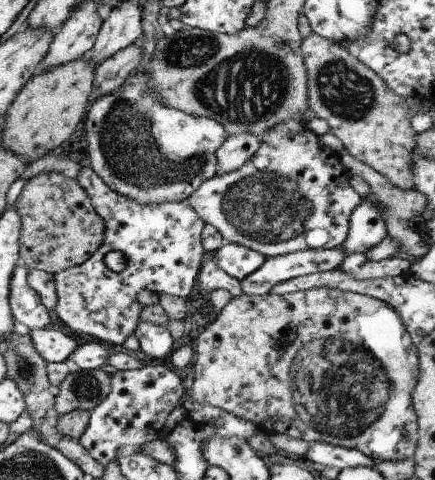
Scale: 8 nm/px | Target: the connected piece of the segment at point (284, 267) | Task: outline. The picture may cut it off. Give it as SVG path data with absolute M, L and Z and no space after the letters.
M337 248L328 250L299 250L282 256L266 258L265 263L258 267L256 271L244 277L240 282L241 294L259 297L267 295L278 283L296 278L297 276L306 276L315 272L326 272L339 267L345 256Z

